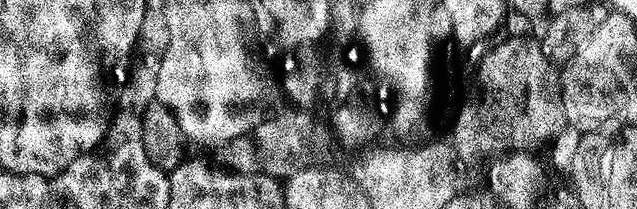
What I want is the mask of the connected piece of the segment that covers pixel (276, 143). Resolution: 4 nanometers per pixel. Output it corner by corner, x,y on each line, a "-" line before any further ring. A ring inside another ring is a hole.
296,109
300,111
280,111
277,115
269,114
267,117
261,119
260,124
250,132
250,137
248,135
239,135
237,139
232,140
230,144
230,150
232,150
232,163
230,163
231,170
233,171
241,171
242,173
246,173
247,175
269,175
270,177
274,177
275,179
286,181
290,178
294,173
298,173
302,169
306,169
307,167
315,167
317,164
321,162
320,155
324,155
328,150
331,149
332,143
334,144
334,135
330,130
329,124
327,122
319,123
318,120
315,119
314,116
311,115
311,110
308,109

